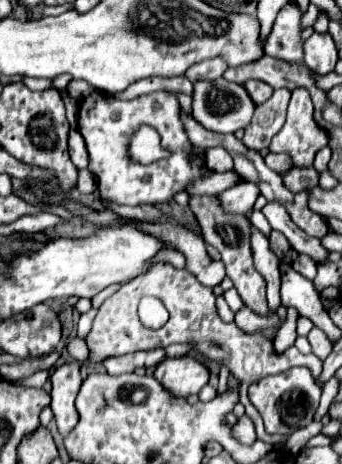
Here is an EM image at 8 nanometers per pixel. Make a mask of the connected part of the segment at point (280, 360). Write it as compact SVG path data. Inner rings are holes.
M156 262L146 274L130 280L116 294L112 294L110 298L104 300L104 304L98 310L98 316L94 318L94 326L92 326L90 334L86 336L86 344L90 350L88 362L100 364L106 358L122 356L128 352L156 350L156 348L166 348L170 344L186 344L194 352L198 352L196 356L200 356L204 362L218 362L220 366L226 366L230 370L230 374L238 380L240 402L246 408L246 416L250 416L250 420L254 422L258 438L272 446L286 448L288 436L266 434L258 410L250 404L250 400L246 396L246 388L250 384L254 384L254 380L266 378L270 374L286 372L294 366L306 366L312 372L312 376L318 380L318 376L322 376L322 360L314 354L308 354L308 356L300 354L296 346L288 348L284 354L278 354L274 350L272 338L266 338L264 334L258 334L258 332L246 334L244 330L240 330L236 326L236 322L224 322L216 312L214 300L216 300L216 296L214 296L212 288L206 288L204 284L200 284L198 278L192 276L188 270L178 270L168 262ZM144 296L156 296L170 312L170 320L158 330L146 328L138 318L138 304Z

